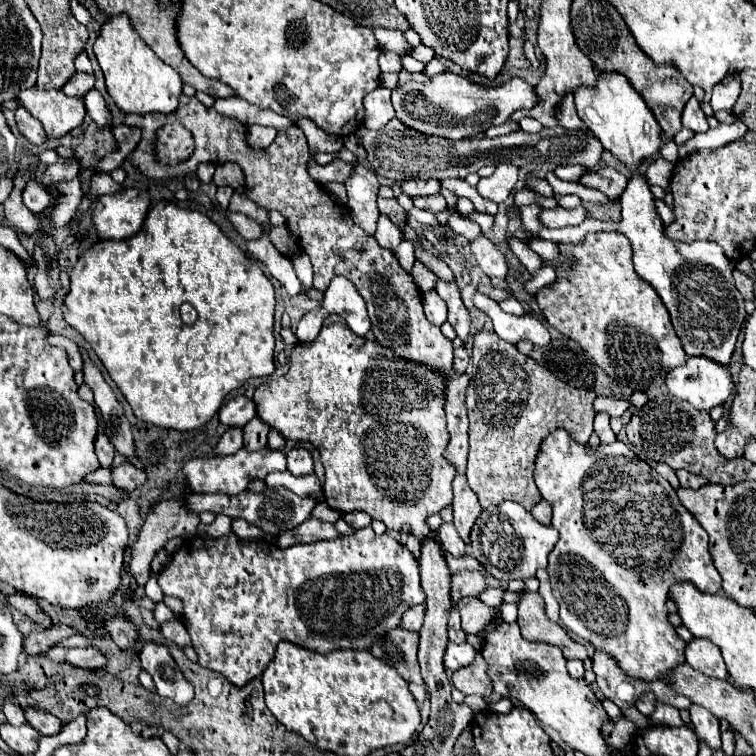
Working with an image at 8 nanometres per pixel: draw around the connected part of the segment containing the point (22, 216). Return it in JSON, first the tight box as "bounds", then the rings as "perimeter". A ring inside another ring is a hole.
{"bounds":[3,174,37,236],"perimeter":[[[25,174],[15,176],[15,188],[9,194],[9,198],[3,202],[3,208],[5,208],[5,218],[9,220],[11,228],[23,232],[25,236],[35,236],[37,234],[37,218],[33,216],[33,212],[29,212],[29,208],[21,200],[21,192],[23,192],[25,184],[27,184]]]}

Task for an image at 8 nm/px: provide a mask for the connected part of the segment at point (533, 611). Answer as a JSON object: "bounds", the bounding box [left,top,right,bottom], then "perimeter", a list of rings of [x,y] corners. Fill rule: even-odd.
{"bounds":[517,590,587,660],"perimeter":[[[517,590],[519,600],[519,616],[517,624],[521,628],[523,638],[535,640],[535,642],[547,642],[547,644],[557,644],[563,650],[563,656],[567,660],[585,660],[587,658],[587,648],[575,640],[569,638],[569,634],[555,622],[549,622],[545,616],[545,606],[543,598],[537,592],[527,592],[527,590]]]}

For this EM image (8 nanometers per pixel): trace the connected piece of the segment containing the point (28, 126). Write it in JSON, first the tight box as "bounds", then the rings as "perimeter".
{"bounds":[15,106,47,144],"perimeter":[[[19,106],[15,110],[15,120],[19,126],[19,132],[33,144],[43,144],[47,140],[47,134],[41,126],[41,122],[37,118],[31,118],[31,114],[27,110],[23,110],[23,106]]]}

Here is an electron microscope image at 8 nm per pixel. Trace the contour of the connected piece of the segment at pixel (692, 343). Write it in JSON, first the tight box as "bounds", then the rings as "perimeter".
{"bounds":[519,168,747,366],"perimeter":[[[597,168],[593,172],[585,172],[579,178],[579,184],[597,188],[609,198],[621,196],[619,198],[623,208],[621,222],[617,222],[615,227],[606,227],[606,222],[597,218],[587,218],[583,224],[551,230],[539,222],[539,212],[541,212],[539,206],[521,206],[519,212],[523,220],[523,230],[529,236],[537,236],[551,242],[581,242],[583,236],[589,232],[616,231],[625,234],[633,248],[635,272],[643,280],[647,280],[661,296],[663,304],[671,314],[675,334],[679,336],[687,356],[705,356],[705,358],[713,358],[713,362],[719,362],[723,366],[729,364],[737,334],[741,330],[741,324],[745,322],[747,312],[743,306],[743,298],[733,284],[731,272],[735,264],[727,262],[721,246],[715,242],[685,244],[667,238],[663,234],[663,222],[655,212],[655,204],[653,204],[655,196],[651,194],[647,180],[639,174],[633,174],[629,180],[627,176],[619,174],[615,168]]]}

